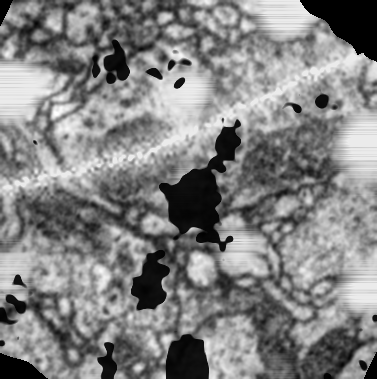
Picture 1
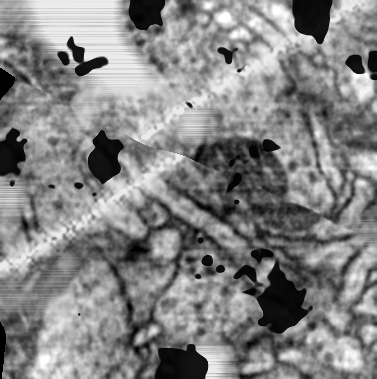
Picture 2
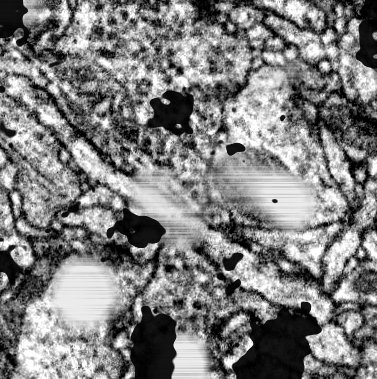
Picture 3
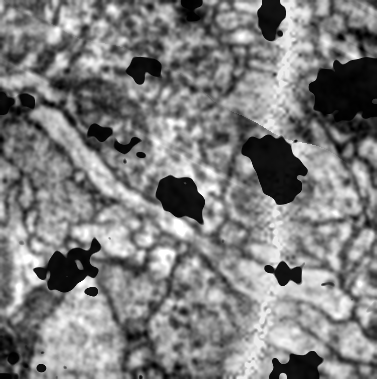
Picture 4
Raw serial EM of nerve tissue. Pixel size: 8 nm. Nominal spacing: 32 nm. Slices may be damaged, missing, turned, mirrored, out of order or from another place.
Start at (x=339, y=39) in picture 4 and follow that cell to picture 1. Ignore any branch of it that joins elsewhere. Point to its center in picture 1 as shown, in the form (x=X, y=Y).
(x=83, y=21)

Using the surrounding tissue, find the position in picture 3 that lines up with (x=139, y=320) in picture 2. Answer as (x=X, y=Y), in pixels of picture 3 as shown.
(x=120, y=321)

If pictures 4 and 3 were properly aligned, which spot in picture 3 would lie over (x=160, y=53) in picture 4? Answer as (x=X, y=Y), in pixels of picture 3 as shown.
(x=177, y=48)

